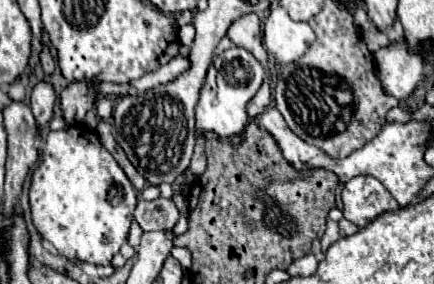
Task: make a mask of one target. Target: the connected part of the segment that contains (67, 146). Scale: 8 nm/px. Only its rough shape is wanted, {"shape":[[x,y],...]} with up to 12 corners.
{"shape":[[86,126],[48,134],[28,196],[68,260],[108,266],[134,186]]}

